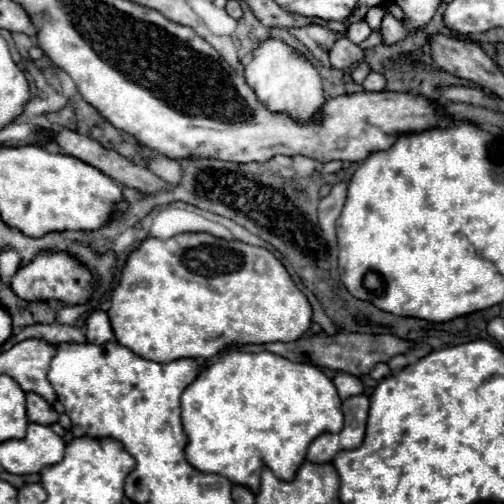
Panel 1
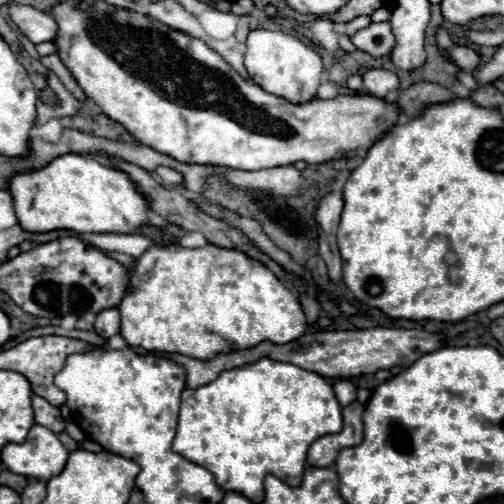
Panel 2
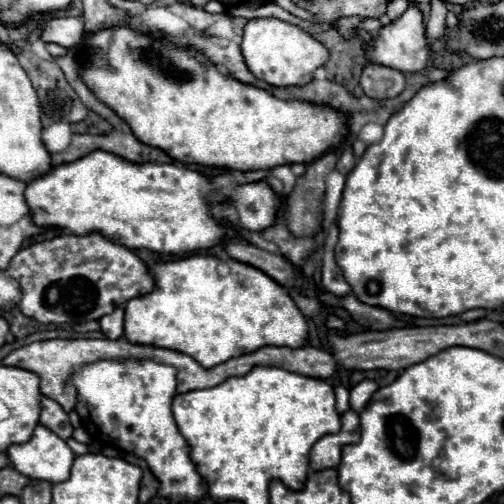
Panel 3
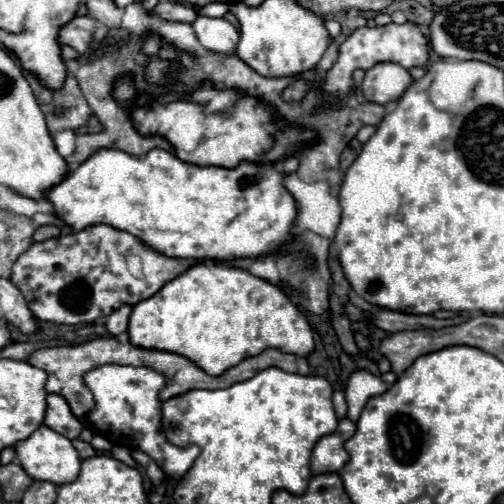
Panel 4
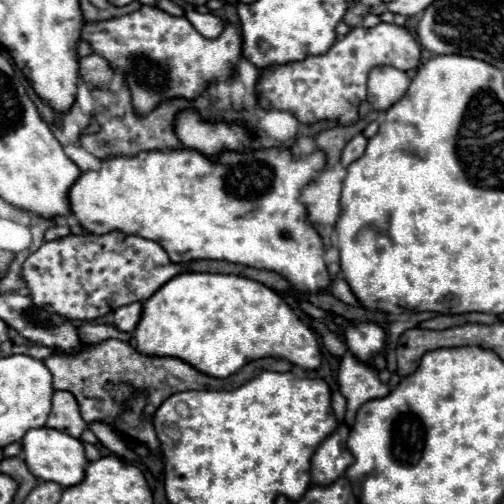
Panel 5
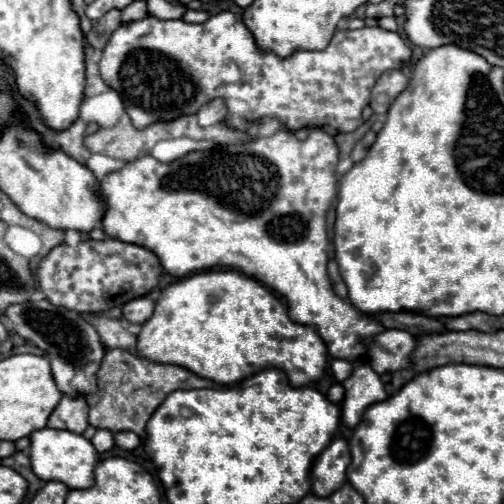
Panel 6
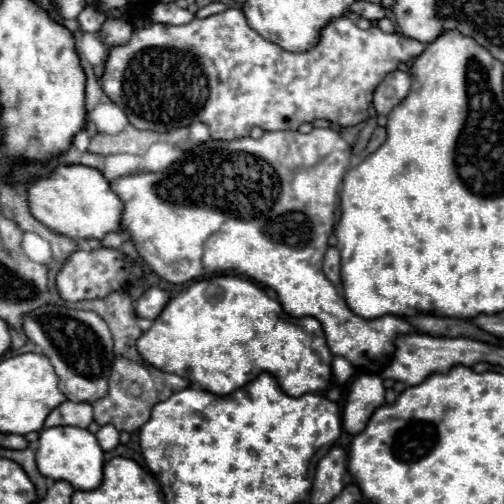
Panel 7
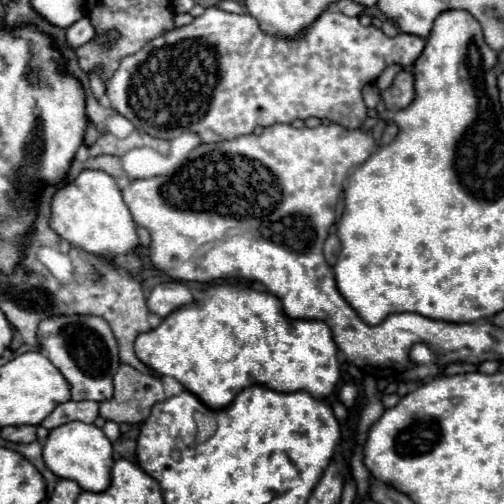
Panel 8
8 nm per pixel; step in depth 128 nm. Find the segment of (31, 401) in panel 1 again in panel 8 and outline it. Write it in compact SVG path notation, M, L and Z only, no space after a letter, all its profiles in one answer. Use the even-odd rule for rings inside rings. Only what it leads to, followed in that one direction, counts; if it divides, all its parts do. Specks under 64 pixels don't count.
M82 400L82 402L64 402L64 404L58 404L54 408L52 414L48 414L44 420L42 420L42 426L52 430L56 426L62 426L62 424L68 424L68 422L84 422L84 424L92 424L98 416L98 404L96 402L90 402L90 400Z

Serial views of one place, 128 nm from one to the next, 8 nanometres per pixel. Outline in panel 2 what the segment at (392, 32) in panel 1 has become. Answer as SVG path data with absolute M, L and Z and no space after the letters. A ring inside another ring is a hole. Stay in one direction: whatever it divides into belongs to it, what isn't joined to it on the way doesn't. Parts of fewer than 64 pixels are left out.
M390 22L370 24L368 28L358 30L352 36L352 42L356 44L358 50L368 52L372 58L382 58L382 56L388 56L396 44L394 34L390 30L392 30Z

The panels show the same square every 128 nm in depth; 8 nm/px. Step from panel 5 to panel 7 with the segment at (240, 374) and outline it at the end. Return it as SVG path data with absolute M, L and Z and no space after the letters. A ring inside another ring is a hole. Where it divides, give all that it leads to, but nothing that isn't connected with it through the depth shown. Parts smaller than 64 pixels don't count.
M116 356L114 358L114 368L112 368L110 378L108 378L108 394L92 404L94 422L100 424L100 426L106 426L106 424L112 422L112 426L116 430L136 432L146 424L146 420L150 418L152 408L158 402L168 400L174 392L184 390L188 386L190 386L190 380L186 380L178 374L170 374L170 372L164 374L162 370L158 370L150 364L138 364L138 362L128 360L124 356ZM164 376L166 376L166 386L164 386Z

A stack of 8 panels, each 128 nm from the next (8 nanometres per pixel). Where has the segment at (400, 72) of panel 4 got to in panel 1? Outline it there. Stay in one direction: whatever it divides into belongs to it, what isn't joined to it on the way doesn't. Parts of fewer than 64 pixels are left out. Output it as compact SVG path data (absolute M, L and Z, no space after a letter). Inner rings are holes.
M370 72L368 76L366 76L366 80L364 80L364 90L374 90L374 92L380 92L380 90L384 90L384 84L386 84L386 80L384 80L384 76L382 74L376 74L376 72Z

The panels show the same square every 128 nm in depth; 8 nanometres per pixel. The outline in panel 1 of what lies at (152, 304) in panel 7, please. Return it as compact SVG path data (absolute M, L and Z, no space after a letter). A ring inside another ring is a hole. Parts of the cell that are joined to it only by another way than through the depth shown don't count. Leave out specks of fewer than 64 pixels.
M102 310L92 312L86 320L86 340L90 344L104 344L104 342L112 340L112 336L114 336L114 332L110 328L108 314Z

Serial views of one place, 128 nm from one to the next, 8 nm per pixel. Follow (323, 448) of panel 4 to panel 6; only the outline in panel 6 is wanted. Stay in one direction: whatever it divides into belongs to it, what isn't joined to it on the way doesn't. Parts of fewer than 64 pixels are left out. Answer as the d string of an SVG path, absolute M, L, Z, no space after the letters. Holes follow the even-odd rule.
M334 438L328 448L316 458L312 468L312 492L316 496L328 496L346 480L346 468L352 456L344 438Z

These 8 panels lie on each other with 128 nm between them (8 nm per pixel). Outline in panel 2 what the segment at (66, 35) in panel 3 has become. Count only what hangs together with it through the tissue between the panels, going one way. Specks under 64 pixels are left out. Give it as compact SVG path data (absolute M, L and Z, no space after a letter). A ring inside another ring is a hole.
M10 2L8 16L18 26L18 30L34 44L48 42L56 36L56 22L52 20L52 16L48 12Z

